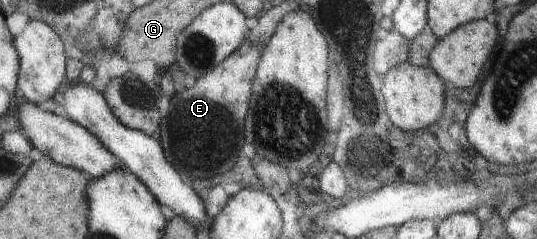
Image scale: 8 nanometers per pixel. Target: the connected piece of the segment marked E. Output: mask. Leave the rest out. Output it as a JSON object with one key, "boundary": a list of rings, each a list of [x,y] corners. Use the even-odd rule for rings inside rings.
{"boundary":[[[245,38],[228,58],[195,79],[188,88],[178,90],[168,99],[166,116],[160,120],[159,130],[155,136],[162,147],[164,158],[188,181],[228,172],[241,155],[240,148],[244,146],[244,117],[248,110],[252,77],[262,49],[263,46],[260,44],[250,44]]]}

